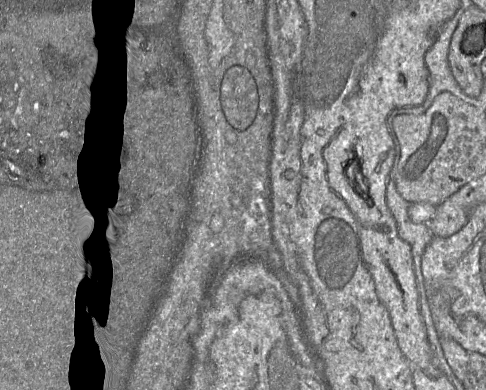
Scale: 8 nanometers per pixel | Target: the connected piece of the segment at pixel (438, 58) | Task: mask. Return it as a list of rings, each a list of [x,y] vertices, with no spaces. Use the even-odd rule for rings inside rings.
[[[461,5],[455,15],[443,24],[434,43],[425,55],[425,64],[429,74],[429,91],[424,102],[417,107],[397,109],[392,113],[423,114],[432,105],[435,97],[442,92],[449,92],[463,102],[470,104],[465,101],[465,93],[454,79],[448,61],[452,35],[465,10],[466,9]]]

